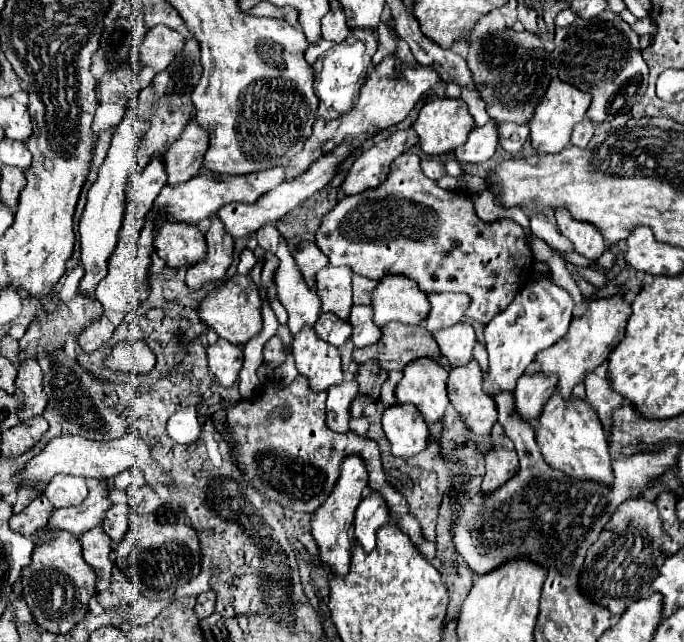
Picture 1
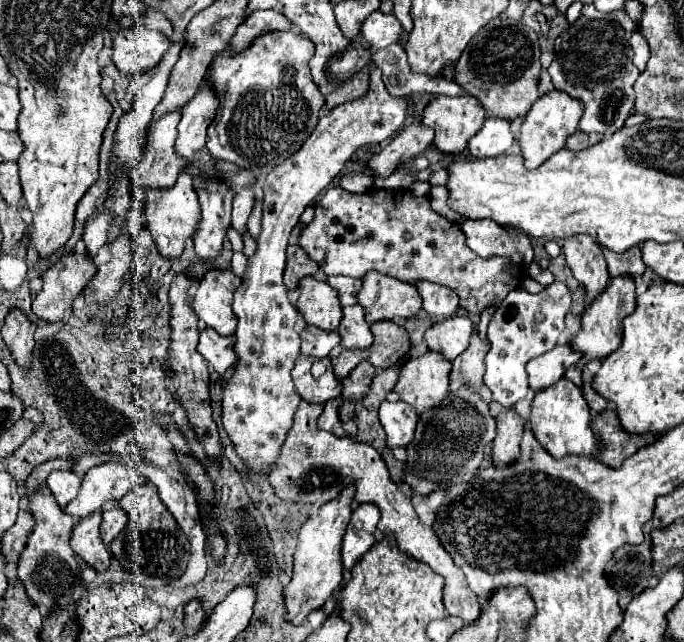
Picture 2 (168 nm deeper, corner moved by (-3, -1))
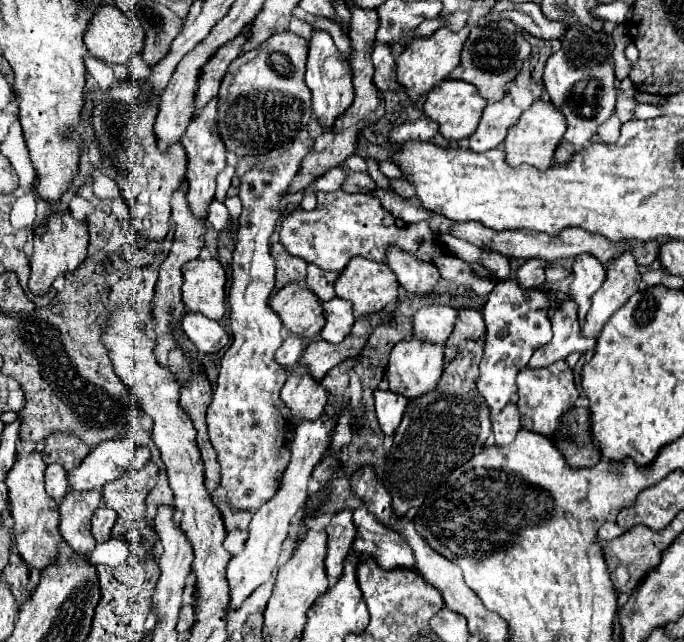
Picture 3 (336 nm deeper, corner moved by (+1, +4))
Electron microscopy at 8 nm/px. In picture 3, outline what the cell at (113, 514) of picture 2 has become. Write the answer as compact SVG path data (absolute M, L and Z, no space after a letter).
M100 506L94 512L94 518L92 518L92 536L96 538L96 542L110 540L110 530L116 524L116 518L118 518L118 514L112 508L108 508L108 506Z

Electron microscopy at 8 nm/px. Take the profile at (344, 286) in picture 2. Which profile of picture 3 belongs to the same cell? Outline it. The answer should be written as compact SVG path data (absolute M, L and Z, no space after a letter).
M314 264L308 266L308 276L306 276L306 286L322 300L332 300L336 298L334 294L334 282L336 282L338 274L336 272L324 272L320 268L316 268Z

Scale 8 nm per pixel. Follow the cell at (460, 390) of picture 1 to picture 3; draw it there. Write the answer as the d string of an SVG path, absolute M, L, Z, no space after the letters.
M476 308L460 310L460 318L454 326L454 332L452 332L452 336L448 338L448 342L444 346L446 362L456 356L460 342L464 342L464 340L482 340L484 336L486 336L486 326L484 326L482 314Z

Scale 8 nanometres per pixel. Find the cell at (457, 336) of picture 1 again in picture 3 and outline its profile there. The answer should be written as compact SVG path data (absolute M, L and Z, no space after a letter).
M442 304L424 306L414 314L414 338L434 344L446 344L456 326L458 310Z

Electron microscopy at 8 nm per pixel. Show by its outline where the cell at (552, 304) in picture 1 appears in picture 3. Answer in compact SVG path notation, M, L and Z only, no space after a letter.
M516 278L500 280L488 296L488 302L482 310L486 322L486 340L484 340L484 356L480 362L480 380L478 392L484 396L490 410L502 410L512 394L516 394L516 376L522 368L528 366L530 356L536 348L548 344L552 340L552 324L548 318L550 296L542 288L524 290Z

